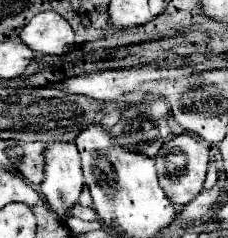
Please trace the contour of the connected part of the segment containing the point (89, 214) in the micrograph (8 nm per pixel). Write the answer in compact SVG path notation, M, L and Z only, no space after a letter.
M79 202L71 208L71 212L69 214L73 214L73 216L77 216L77 218L81 218L81 220L97 220L99 216L97 216L97 212L93 210L93 208L85 208L85 206L81 206Z

